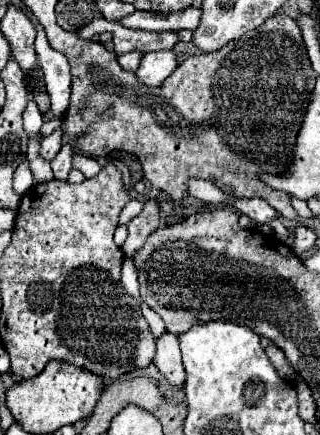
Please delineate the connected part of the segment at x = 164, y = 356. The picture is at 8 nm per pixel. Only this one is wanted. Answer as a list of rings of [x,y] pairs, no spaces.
[[[165,334],[165,336],[157,338],[155,366],[159,368],[159,372],[169,380],[169,384],[175,390],[183,388],[185,370],[181,364],[181,350],[179,350],[179,340],[175,334]]]

